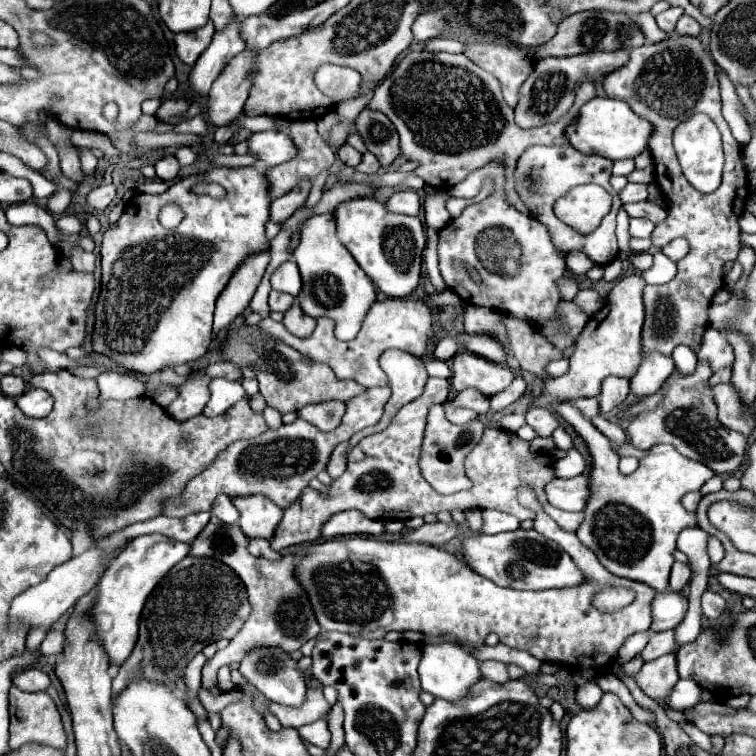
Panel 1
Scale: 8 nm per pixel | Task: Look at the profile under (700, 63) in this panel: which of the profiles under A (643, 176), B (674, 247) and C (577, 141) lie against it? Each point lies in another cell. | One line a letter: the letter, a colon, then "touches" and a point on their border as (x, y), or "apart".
A: touches (653, 172)
B: touches (687, 243)
C: touches (636, 114)

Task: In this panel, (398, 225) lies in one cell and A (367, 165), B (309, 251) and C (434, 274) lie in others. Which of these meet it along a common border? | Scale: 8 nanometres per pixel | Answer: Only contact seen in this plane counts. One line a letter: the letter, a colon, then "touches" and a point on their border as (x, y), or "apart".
A: apart
B: touches (353, 255)
C: touches (424, 247)

